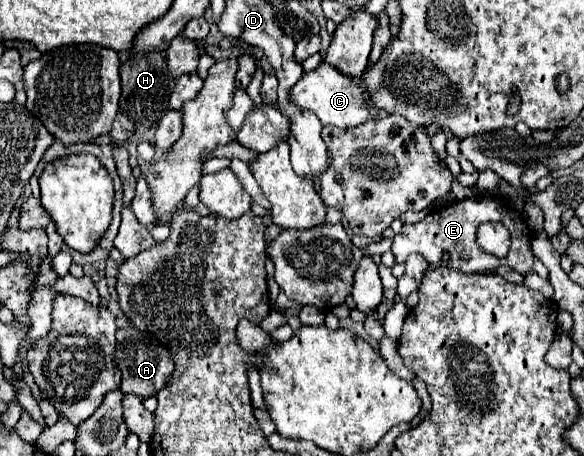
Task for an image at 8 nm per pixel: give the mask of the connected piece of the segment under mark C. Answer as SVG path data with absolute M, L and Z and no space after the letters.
M321 64L319 68L305 72L301 80L291 88L291 96L299 108L311 110L323 124L335 124L339 128L355 128L367 120L377 120L381 116L379 108L367 108L371 96L365 88L363 78L349 78L337 72L337 68L331 64Z

